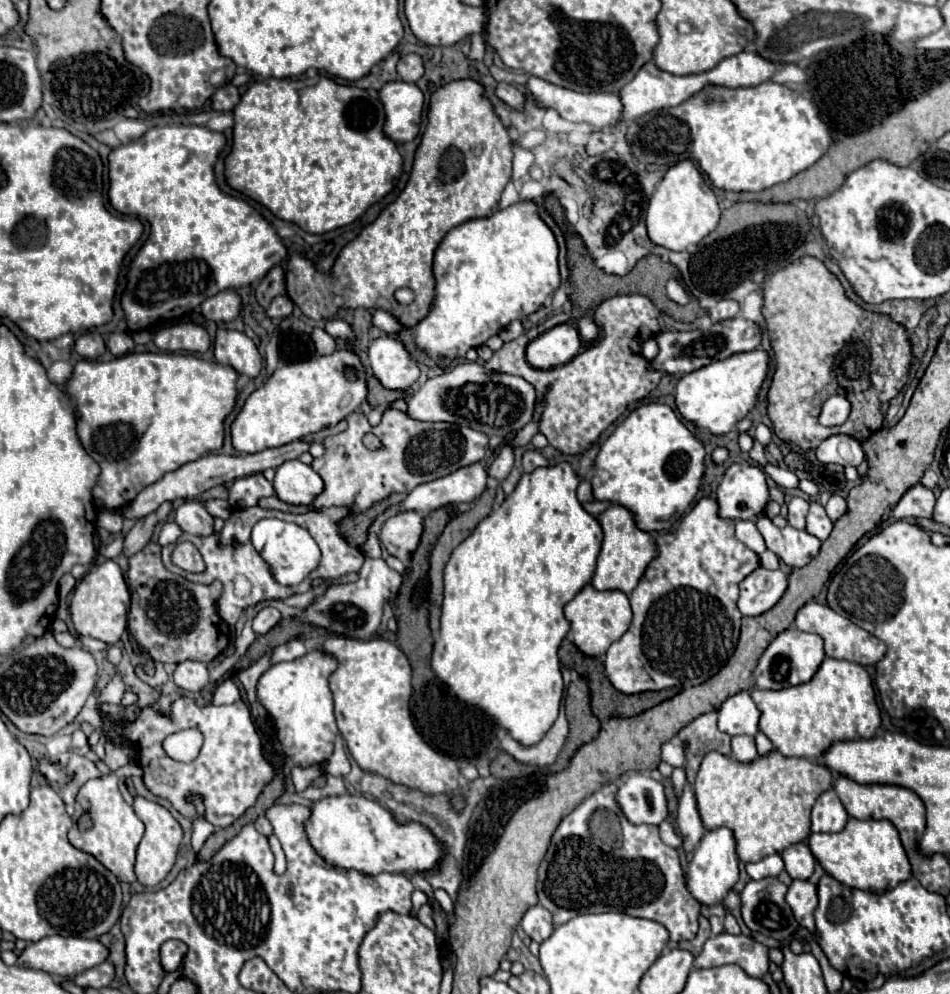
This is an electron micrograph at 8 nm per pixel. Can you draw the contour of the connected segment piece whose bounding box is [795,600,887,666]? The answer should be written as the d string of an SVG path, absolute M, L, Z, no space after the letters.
M807 602L795 616L795 626L801 630L801 632L813 632L813 634L819 634L823 640L825 640L825 654L829 658L837 658L837 660L851 660L851 662L857 662L861 666L873 666L877 664L885 652L887 652L887 646L885 642L881 642L879 638L875 638L873 634L865 632L863 628L855 626L851 620L839 616L837 612L833 612L829 606L825 604L817 604L817 602Z

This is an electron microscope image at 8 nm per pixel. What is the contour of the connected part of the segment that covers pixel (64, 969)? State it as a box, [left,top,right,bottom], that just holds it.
[17,936,107,976]

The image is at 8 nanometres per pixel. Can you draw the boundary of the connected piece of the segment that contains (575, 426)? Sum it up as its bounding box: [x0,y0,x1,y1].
[485,296,661,454]

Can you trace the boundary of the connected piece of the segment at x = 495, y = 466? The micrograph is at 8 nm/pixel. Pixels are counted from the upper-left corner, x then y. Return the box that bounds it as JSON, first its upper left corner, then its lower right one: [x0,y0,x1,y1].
[489,446,513,480]

